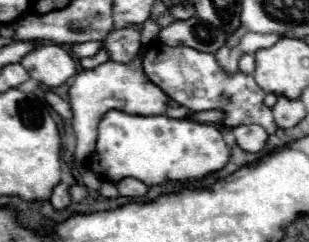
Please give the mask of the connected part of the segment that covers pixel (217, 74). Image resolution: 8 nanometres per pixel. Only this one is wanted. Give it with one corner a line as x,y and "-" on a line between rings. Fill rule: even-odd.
156,42
148,46
146,54
142,56
142,64
144,64
144,72
148,74
148,78
184,108
190,108
194,112
222,108
226,112
226,126
230,128
240,126
240,124
260,124
268,134
274,134
278,130
272,118
272,110
264,106
266,92
254,82
254,76
248,76
242,72
234,76
224,74
214,54
198,52
188,46
172,48
172,46
-
222,96
228,96
230,100
224,102

